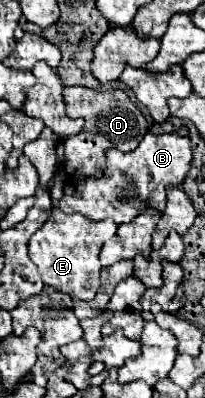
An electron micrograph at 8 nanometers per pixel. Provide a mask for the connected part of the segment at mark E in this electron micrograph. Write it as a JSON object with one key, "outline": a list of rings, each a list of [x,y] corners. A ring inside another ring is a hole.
{"outline":[[[53,209],[47,223],[31,237],[29,257],[39,267],[45,285],[63,291],[71,297],[77,297],[81,301],[91,301],[99,289],[99,251],[103,243],[115,235],[115,231],[117,225],[111,223],[111,219],[95,223],[79,213],[65,215],[63,211]]]}

